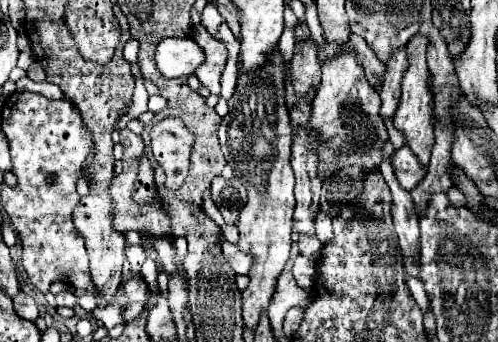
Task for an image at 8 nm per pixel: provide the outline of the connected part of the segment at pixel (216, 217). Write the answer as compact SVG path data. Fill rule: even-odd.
M210 190L204 193L203 199L204 199L203 209L205 213L212 220L214 220L219 227L221 228L224 227L226 225L226 222L222 217L220 210L218 209L218 207L216 207L216 204L212 201Z

